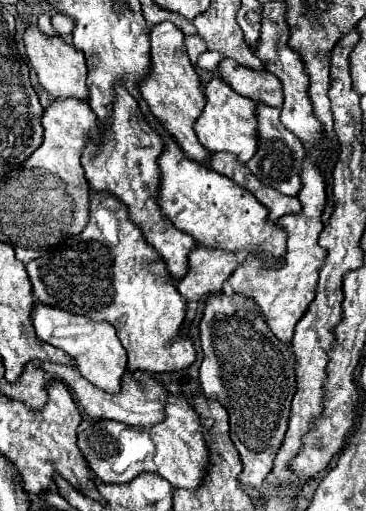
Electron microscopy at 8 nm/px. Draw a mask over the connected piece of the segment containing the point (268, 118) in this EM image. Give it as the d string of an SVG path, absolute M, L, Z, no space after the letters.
M255 103L257 107L257 133L259 133L259 147L257 155L245 163L245 167L265 185L277 189L283 195L297 195L301 189L301 161L305 157L305 149L301 141L283 127L279 121L279 109L269 107L265 103Z

